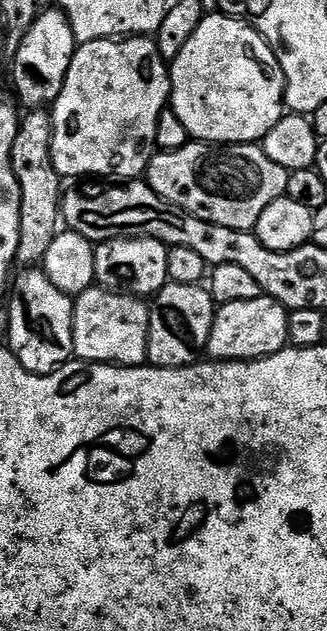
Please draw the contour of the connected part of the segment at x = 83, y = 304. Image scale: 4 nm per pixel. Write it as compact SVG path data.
M100 286L88 288L73 301L73 354L95 364L139 368L149 355L149 310L144 299Z

